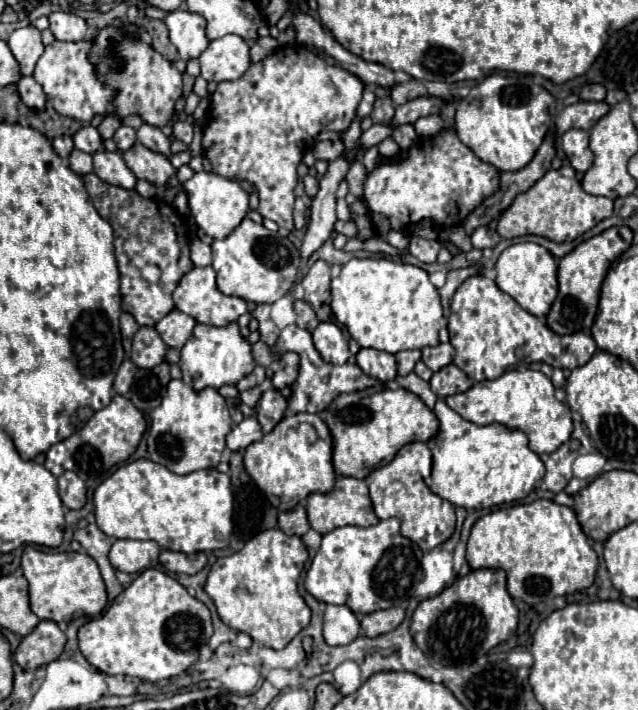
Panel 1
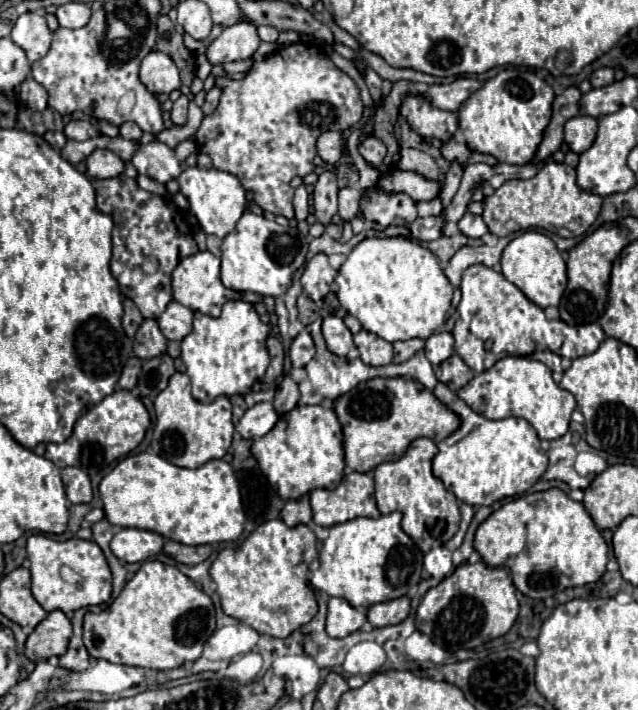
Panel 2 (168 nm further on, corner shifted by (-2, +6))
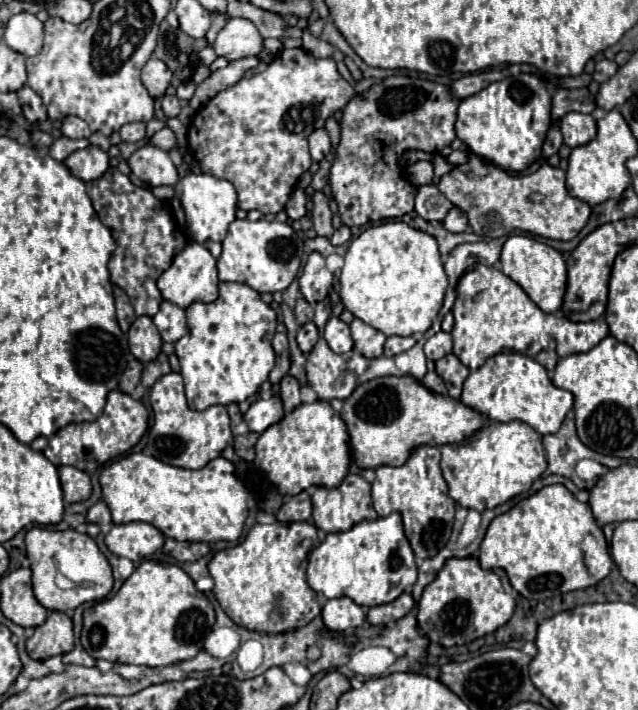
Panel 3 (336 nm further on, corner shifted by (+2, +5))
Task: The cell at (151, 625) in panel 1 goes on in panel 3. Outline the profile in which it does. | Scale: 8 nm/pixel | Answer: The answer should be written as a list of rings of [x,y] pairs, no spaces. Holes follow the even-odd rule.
[[[143,561],[133,571],[133,575],[123,583],[123,587],[117,591],[113,599],[99,601],[95,605],[83,613],[81,645],[93,659],[107,659],[111,663],[167,667],[193,659],[203,649],[203,641],[215,625],[213,605],[207,601],[207,597],[201,591],[195,589],[193,579],[181,567],[163,565],[157,561]]]

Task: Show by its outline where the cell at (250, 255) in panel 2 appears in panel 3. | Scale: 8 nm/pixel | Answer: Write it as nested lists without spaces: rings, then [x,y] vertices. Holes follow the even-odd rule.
[[[235,219],[229,225],[229,233],[223,239],[223,251],[217,259],[219,281],[245,283],[259,293],[285,291],[297,277],[303,257],[303,241],[289,223],[279,221],[249,221]]]

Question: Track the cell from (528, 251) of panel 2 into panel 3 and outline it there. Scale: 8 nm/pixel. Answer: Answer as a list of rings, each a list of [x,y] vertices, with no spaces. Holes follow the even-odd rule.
[[[511,235],[501,251],[501,271],[513,279],[521,289],[533,299],[533,303],[545,311],[555,313],[561,307],[565,285],[567,285],[567,267],[559,251],[527,235]]]

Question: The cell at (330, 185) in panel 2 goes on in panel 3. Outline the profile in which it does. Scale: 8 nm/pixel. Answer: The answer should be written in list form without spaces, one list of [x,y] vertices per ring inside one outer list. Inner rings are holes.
[[[315,191],[313,195],[313,229],[317,231],[317,235],[323,237],[331,237],[333,235],[333,225],[331,225],[331,209],[327,203],[327,197],[323,195],[323,191]]]

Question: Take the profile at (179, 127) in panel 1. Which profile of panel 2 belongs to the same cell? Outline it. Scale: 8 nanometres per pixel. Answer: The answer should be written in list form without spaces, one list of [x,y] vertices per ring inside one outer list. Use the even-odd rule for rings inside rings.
[[[179,96],[179,100],[173,102],[173,108],[171,108],[171,120],[173,124],[185,124],[187,120],[187,96]]]

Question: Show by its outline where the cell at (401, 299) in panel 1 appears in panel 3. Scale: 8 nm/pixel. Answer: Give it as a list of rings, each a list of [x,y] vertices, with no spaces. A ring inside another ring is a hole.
[[[391,221],[383,223],[377,227],[369,227],[363,231],[359,237],[355,237],[345,253],[345,265],[339,275],[341,283],[341,301],[345,309],[349,309],[357,319],[367,323],[369,327],[381,331],[383,335],[401,335],[409,337],[415,333],[425,333],[433,319],[437,317],[441,305],[443,305],[443,295],[447,289],[447,275],[439,257],[437,241],[417,229],[411,229],[403,221]]]

